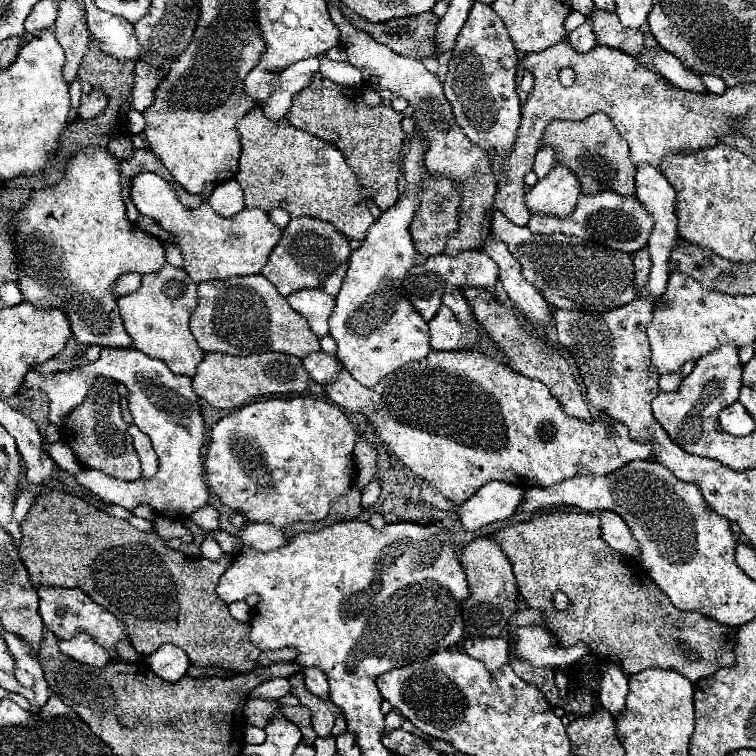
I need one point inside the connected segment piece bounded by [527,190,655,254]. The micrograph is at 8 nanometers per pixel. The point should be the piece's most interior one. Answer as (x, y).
(621, 222)

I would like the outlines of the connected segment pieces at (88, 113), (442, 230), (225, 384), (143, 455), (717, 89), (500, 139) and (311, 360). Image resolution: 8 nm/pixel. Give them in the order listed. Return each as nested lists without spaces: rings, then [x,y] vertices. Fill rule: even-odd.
[[[93,88],[89,94],[81,96],[81,106],[79,106],[79,116],[81,118],[95,118],[101,114],[107,106],[107,96],[101,92],[101,88]]]
[[[425,172],[425,178],[423,178],[423,194],[421,194],[421,204],[413,216],[413,222],[409,226],[409,232],[413,236],[413,244],[415,244],[415,250],[429,258],[429,256],[437,256],[443,252],[445,248],[445,240],[447,240],[447,234],[453,234],[455,228],[457,228],[457,208],[459,208],[459,192],[457,188],[449,182],[449,180],[443,180],[443,178],[433,178],[429,172]]]
[[[207,352],[193,378],[193,390],[215,408],[241,408],[259,396],[295,394],[295,356],[263,352],[251,356],[229,356]]]
[[[135,424],[129,426],[129,434],[133,436],[133,446],[139,454],[139,460],[141,460],[141,468],[143,468],[143,478],[151,478],[155,476],[157,472],[157,454],[151,446],[151,440],[149,436],[145,436]]]
[[[703,75],[700,76],[705,84],[705,88],[711,92],[711,94],[723,94],[723,80],[718,76]]]
[[[475,2],[449,58],[445,96],[453,106],[455,120],[463,134],[473,140],[473,144],[481,146],[491,160],[503,160],[517,140],[521,122],[517,78],[519,56],[503,20],[491,6]]]
[[[319,350],[315,354],[309,354],[303,358],[303,366],[309,372],[309,378],[319,384],[329,384],[333,376],[337,374],[339,362],[335,356]]]

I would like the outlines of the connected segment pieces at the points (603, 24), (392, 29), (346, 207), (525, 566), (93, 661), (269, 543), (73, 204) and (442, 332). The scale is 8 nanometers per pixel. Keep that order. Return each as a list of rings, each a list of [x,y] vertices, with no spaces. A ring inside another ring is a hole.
[[[593,10],[589,18],[593,20],[593,32],[595,32],[597,44],[609,46],[613,50],[621,50],[633,58],[639,58],[643,54],[643,32],[641,30],[623,28],[619,24],[619,18],[613,12]]]
[[[351,12],[347,18],[355,28],[367,32],[375,42],[385,44],[401,56],[425,58],[433,56],[435,52],[435,24],[439,22],[439,18],[433,12],[395,18],[383,24],[367,22],[355,12]]]
[[[253,108],[237,122],[237,134],[241,140],[241,160],[235,180],[245,192],[245,206],[259,206],[267,212],[273,208],[285,208],[291,216],[311,216],[331,222],[337,232],[345,234],[349,240],[361,242],[365,238],[367,228],[371,226],[371,214],[363,200],[363,188],[335,146],[293,128],[285,118],[267,120],[259,108]]]
[[[553,510],[529,522],[519,522],[501,530],[505,530],[505,534],[491,532],[489,538],[501,546],[507,560],[511,562],[519,594],[527,606],[539,608],[547,614],[549,628],[557,634],[557,640],[561,640],[563,646],[585,642],[591,644],[591,652],[597,658],[621,666],[627,674],[637,674],[647,668],[665,668],[683,674],[691,682],[707,678],[715,670],[735,664],[735,630],[729,632],[729,626],[723,626],[703,614],[675,610],[671,600],[657,588],[639,562],[619,560],[619,554],[611,552],[611,548],[601,538],[597,514]],[[555,592],[563,592],[569,598],[569,606],[563,612],[553,608]]]
[[[77,632],[71,640],[61,640],[59,648],[65,656],[69,656],[77,662],[83,662],[87,666],[105,668],[111,662],[111,652],[105,646],[97,644],[85,632]]]
[[[247,524],[239,534],[241,546],[251,546],[259,552],[275,550],[287,542],[287,536],[281,528],[275,528],[271,524]]]
[[[99,146],[81,148],[69,158],[63,178],[55,186],[33,192],[15,220],[15,240],[19,240],[19,252],[15,252],[19,268],[17,284],[25,302],[41,310],[59,308],[69,318],[77,344],[111,348],[131,346],[131,338],[119,316],[117,294],[111,288],[117,278],[127,272],[147,274],[159,270],[165,264],[165,250],[155,236],[135,228],[135,224],[127,220],[125,202],[121,198],[119,162],[107,150]]]
[[[447,306],[429,320],[429,338],[433,350],[471,350],[479,342],[477,332],[461,324]]]

